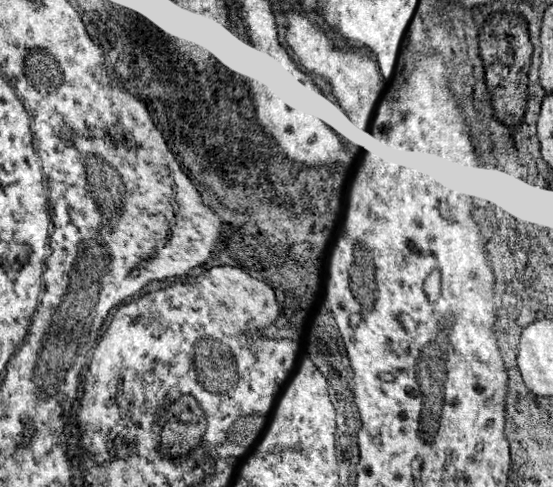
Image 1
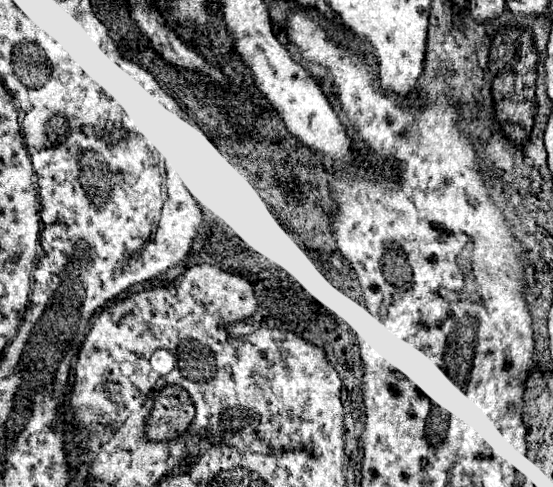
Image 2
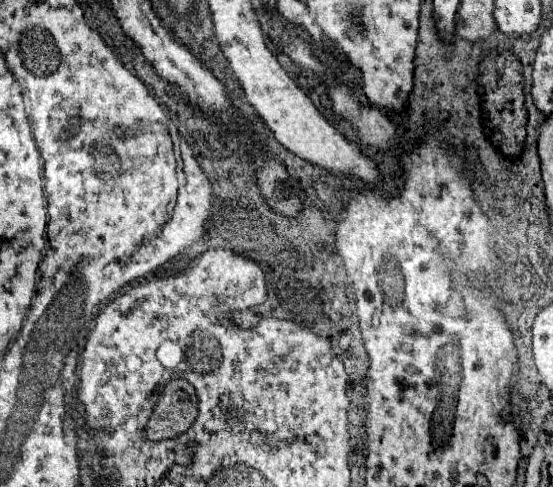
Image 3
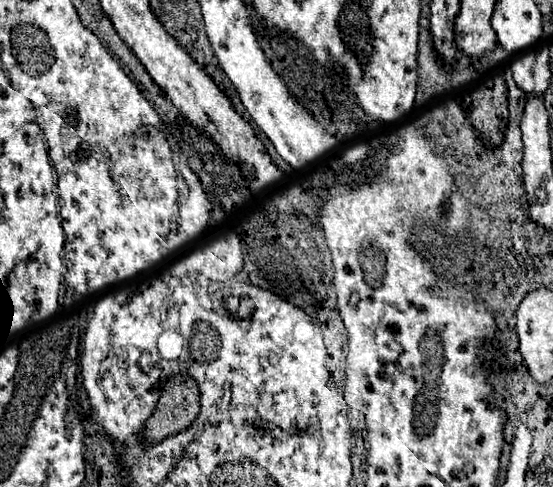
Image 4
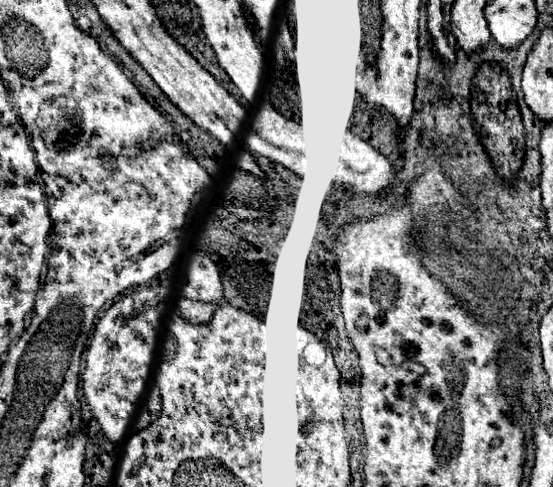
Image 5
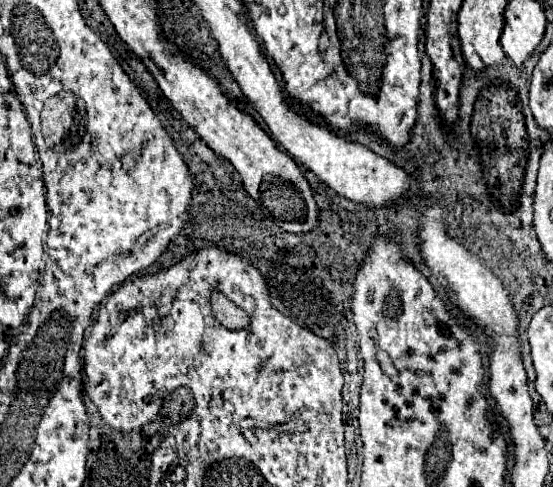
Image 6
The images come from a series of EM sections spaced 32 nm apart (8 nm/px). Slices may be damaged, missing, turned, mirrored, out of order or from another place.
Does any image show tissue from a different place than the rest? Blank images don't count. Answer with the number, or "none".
none

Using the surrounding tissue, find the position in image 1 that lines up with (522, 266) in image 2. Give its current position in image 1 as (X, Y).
(487, 300)

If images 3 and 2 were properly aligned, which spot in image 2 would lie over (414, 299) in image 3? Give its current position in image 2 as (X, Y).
(424, 288)

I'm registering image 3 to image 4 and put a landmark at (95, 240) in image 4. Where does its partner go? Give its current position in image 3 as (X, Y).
(77, 218)

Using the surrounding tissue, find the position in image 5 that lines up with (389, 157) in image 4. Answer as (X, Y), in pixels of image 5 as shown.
(407, 180)

